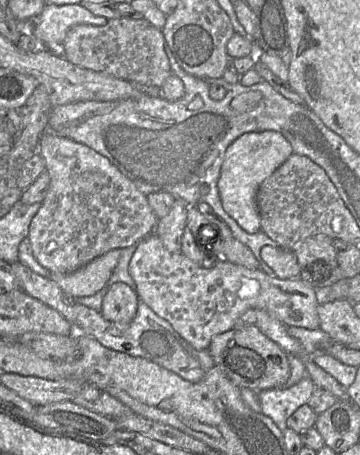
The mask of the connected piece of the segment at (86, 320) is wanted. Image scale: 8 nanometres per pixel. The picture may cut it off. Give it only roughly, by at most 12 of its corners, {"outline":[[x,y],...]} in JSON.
{"outline":[[139,300],[128,325],[74,303],[73,335],[191,383],[214,366]]}

